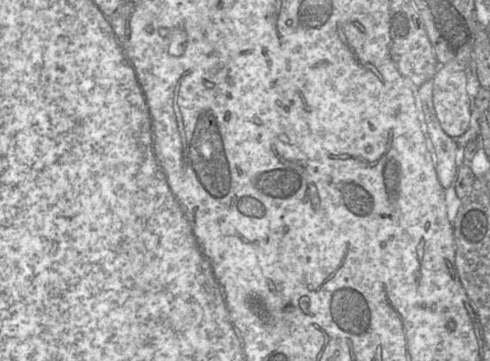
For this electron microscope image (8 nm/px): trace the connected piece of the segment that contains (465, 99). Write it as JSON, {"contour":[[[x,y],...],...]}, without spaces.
{"contour":[[[439,67],[433,82],[433,105],[443,131],[458,138],[469,128],[472,99],[467,93],[467,71]]]}

